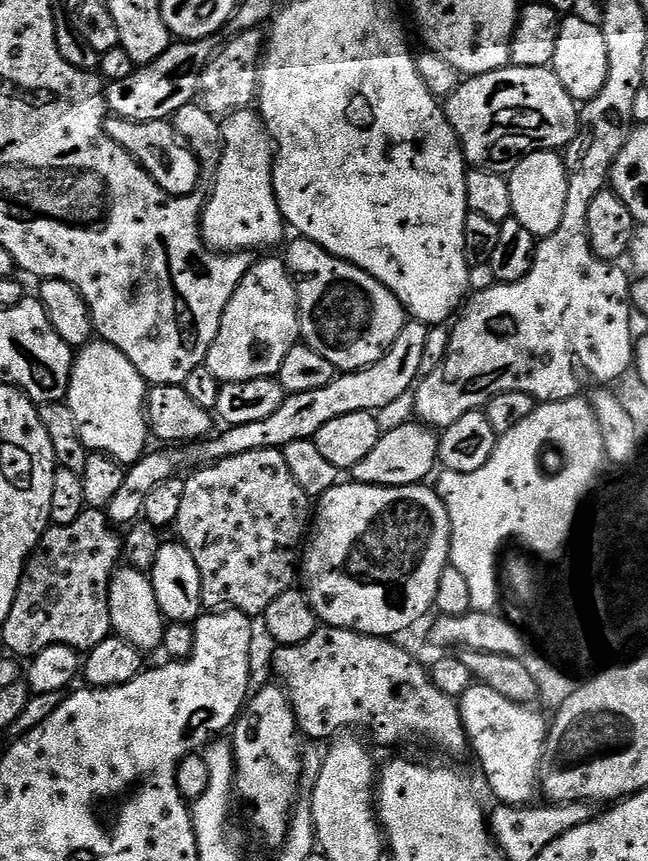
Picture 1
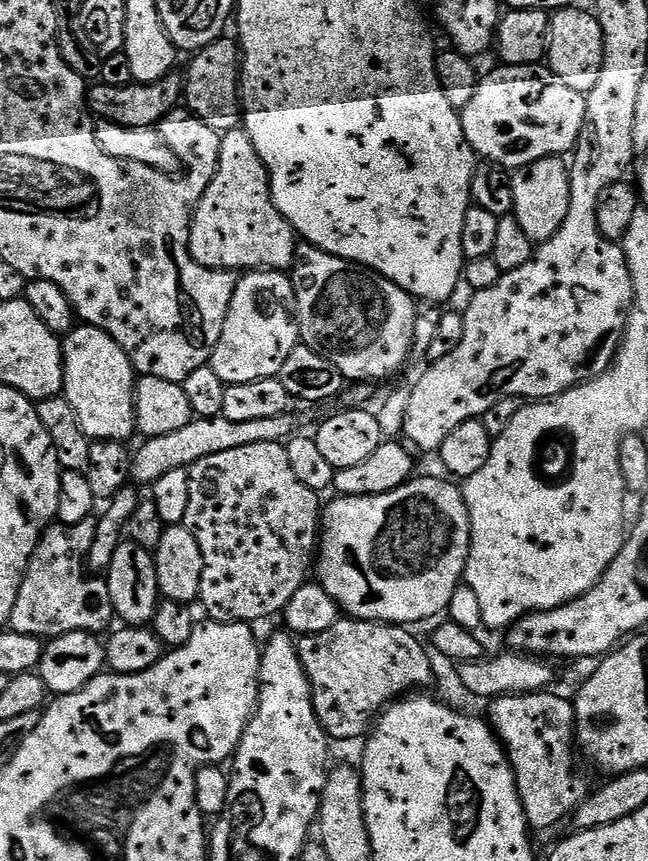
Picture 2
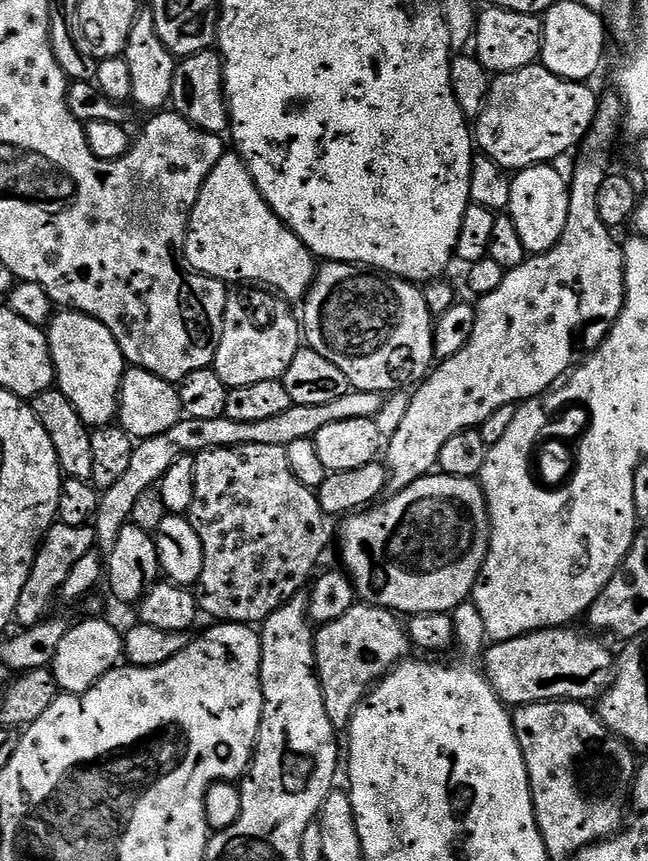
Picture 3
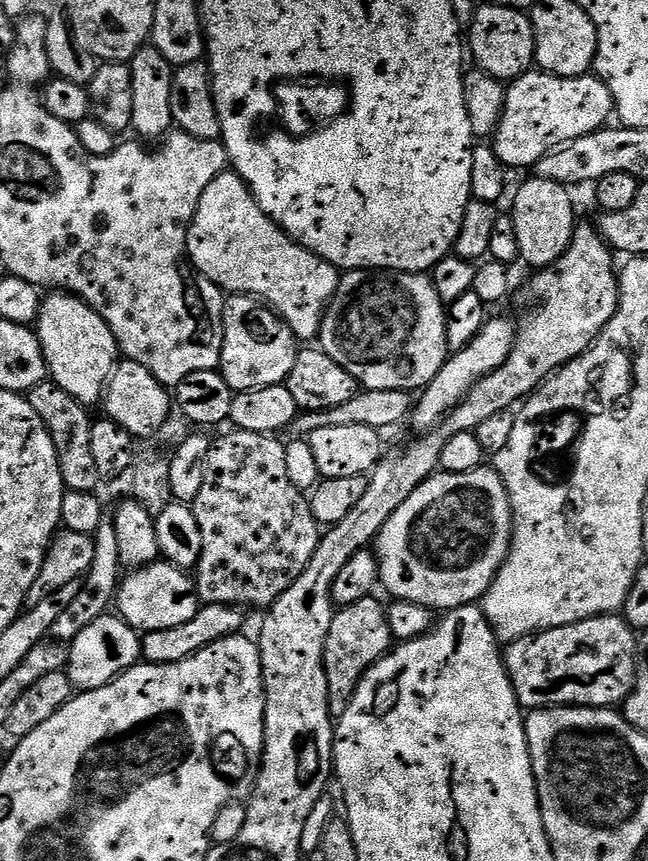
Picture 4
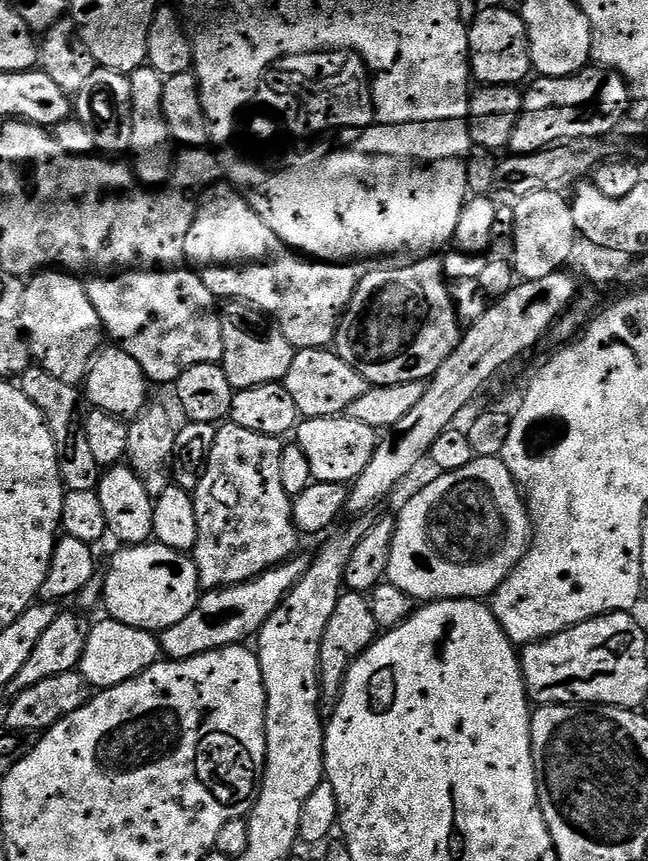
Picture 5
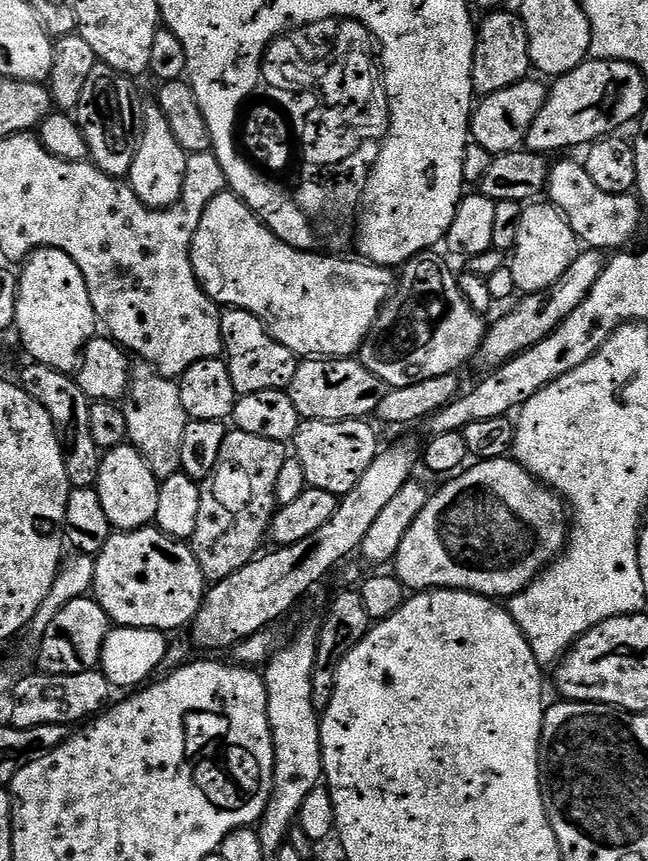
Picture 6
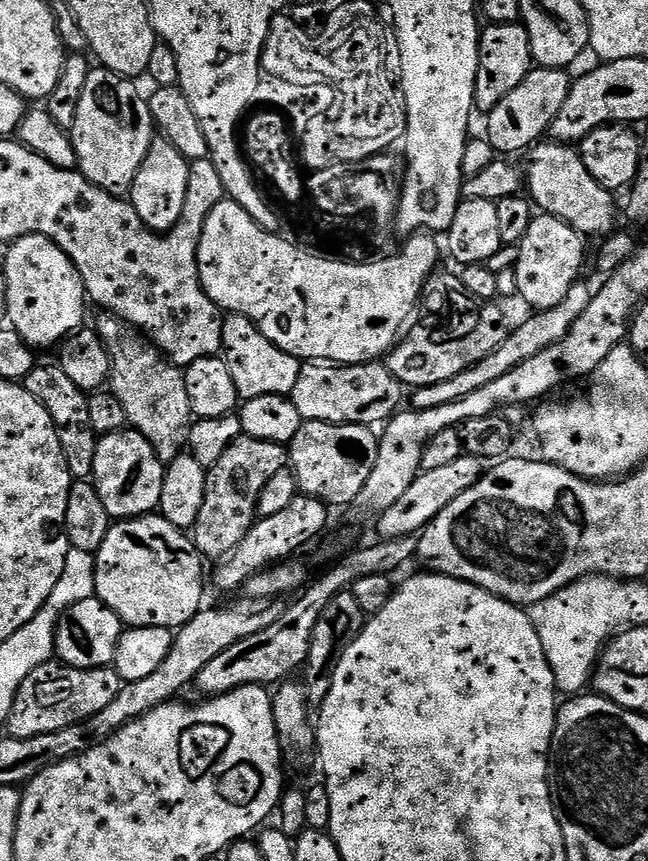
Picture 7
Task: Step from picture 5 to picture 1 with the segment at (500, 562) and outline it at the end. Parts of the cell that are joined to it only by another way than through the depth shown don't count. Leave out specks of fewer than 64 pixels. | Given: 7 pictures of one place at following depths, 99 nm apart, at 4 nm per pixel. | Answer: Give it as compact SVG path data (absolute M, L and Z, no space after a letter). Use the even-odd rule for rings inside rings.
M337 482L333 488L326 490L326 494L318 497L314 508L314 523L310 528L310 535L306 540L306 547L302 552L302 585L308 597L310 606L314 610L317 621L329 628L349 628L367 636L383 636L385 638L399 637L399 632L412 628L424 615L433 611L438 594L438 582L442 582L442 574L450 567L452 547L450 546L450 518L446 514L446 506L435 487L427 483L411 484L401 488L384 488L373 484L357 484L355 482Z

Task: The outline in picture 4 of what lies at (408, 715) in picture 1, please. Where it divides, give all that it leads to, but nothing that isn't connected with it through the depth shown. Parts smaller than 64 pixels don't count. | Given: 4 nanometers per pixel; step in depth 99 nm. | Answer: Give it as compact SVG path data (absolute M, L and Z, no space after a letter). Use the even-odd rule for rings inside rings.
M371 595L340 608L330 622L330 634L326 634L324 643L324 669L328 687L328 712L334 718L346 710L366 670L370 670L370 666L377 664L394 647L390 624L386 622L385 605L380 605L376 599L375 595Z

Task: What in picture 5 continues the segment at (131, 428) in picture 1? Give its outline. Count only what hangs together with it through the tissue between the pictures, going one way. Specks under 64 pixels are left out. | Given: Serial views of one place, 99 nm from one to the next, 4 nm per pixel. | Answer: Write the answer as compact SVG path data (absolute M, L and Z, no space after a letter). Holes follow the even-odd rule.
M41 270L24 286L22 314L18 321L32 351L32 359L61 382L80 386L88 377L88 367L96 359L106 333L100 327L98 310L90 306L83 284L63 270Z

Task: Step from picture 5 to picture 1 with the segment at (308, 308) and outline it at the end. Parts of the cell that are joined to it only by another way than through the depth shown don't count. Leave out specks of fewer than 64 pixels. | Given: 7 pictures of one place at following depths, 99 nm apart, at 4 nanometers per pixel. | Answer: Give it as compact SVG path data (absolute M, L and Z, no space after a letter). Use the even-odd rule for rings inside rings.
M243 108L223 117L220 138L222 147L214 168L216 185L204 201L200 236L212 251L221 254L255 253L256 248L272 248L285 239L286 221L274 194L274 146L264 131L259 111Z

